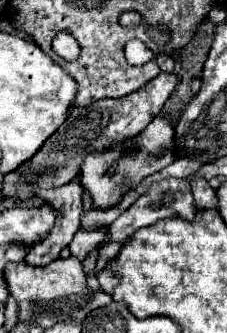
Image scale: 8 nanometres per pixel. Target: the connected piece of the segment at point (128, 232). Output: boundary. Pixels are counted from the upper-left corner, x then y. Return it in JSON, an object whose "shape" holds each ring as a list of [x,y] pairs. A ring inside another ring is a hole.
{"shape":[[[164,178],[154,182],[146,194],[142,194],[126,212],[122,212],[118,216],[118,220],[108,228],[110,230],[110,240],[124,240],[126,236],[132,236],[138,228],[144,226],[152,226],[158,220],[164,218],[172,218],[172,216],[180,216],[184,220],[192,220],[196,216],[196,206],[194,206],[194,198],[190,192],[190,182],[188,178]]]}

